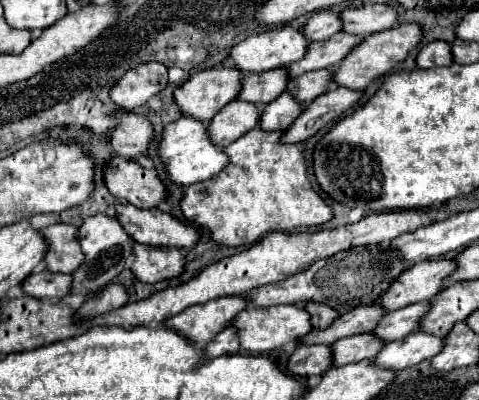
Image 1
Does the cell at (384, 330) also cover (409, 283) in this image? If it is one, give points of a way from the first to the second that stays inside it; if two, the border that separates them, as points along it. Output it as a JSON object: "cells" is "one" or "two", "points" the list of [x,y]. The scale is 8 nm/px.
{"cells":"two","points":[[387,312],[399,310],[399,307],[409,306],[410,304],[415,304],[418,302],[432,302]]}

